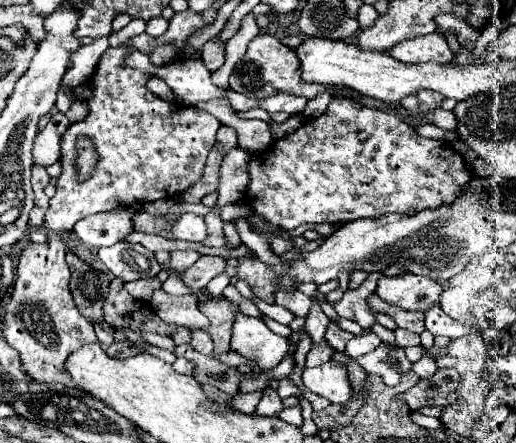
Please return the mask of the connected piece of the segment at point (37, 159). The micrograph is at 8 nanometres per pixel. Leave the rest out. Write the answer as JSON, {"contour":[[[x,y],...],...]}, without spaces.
{"contour":[[[57,112],[51,116],[47,126],[37,132],[37,138],[33,142],[33,166],[51,166],[59,160],[59,140],[67,126],[67,116]]]}

